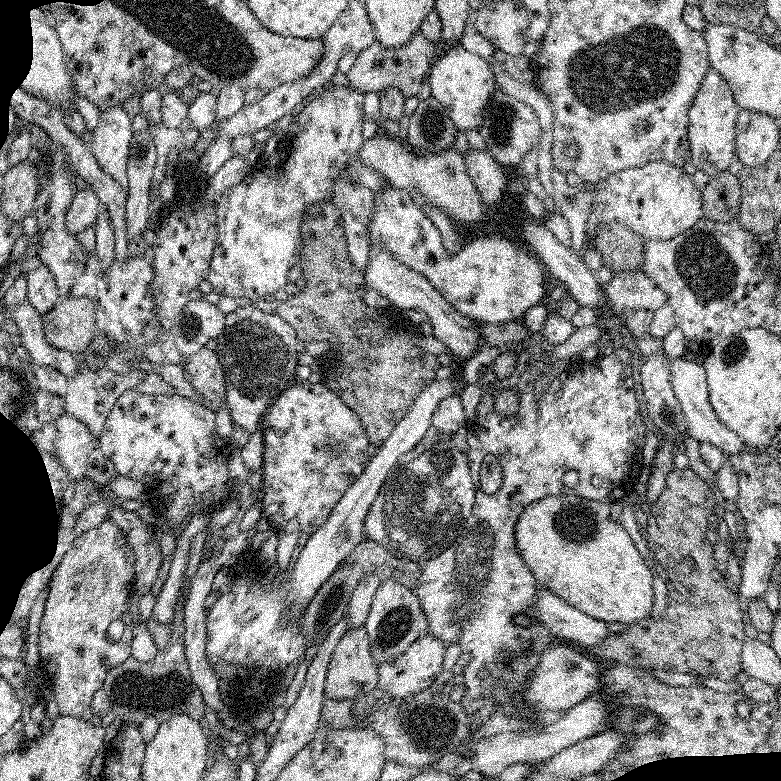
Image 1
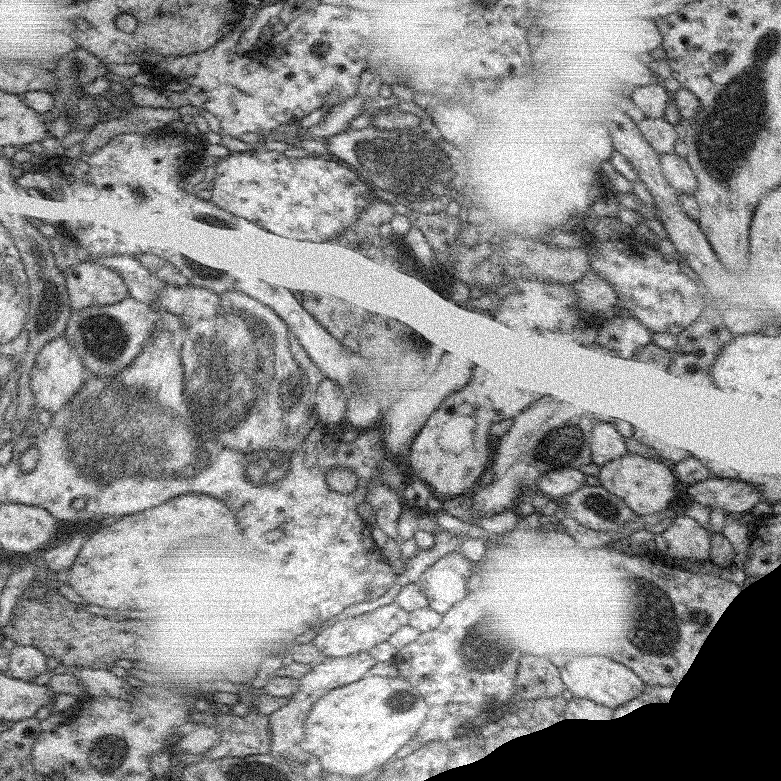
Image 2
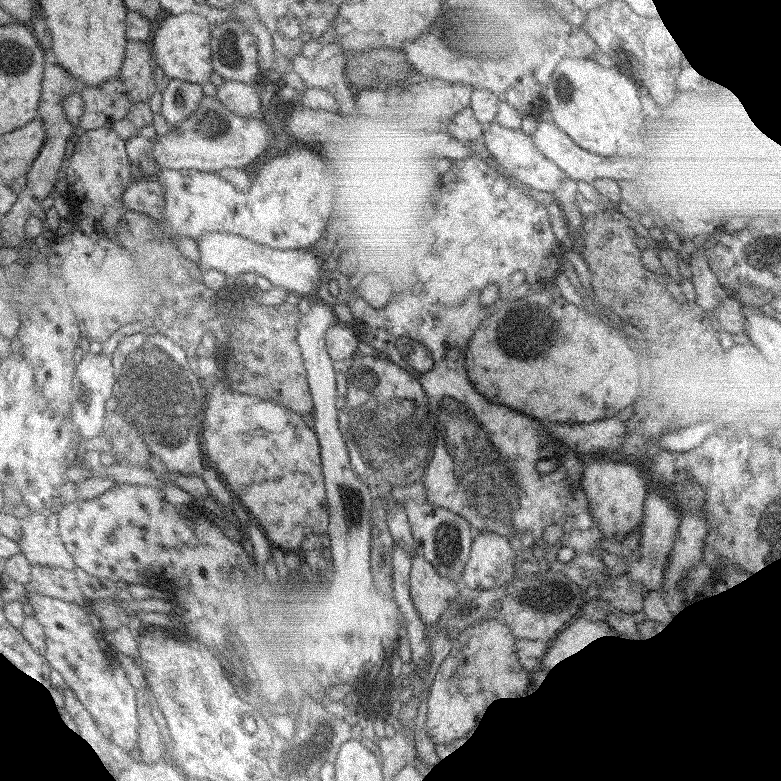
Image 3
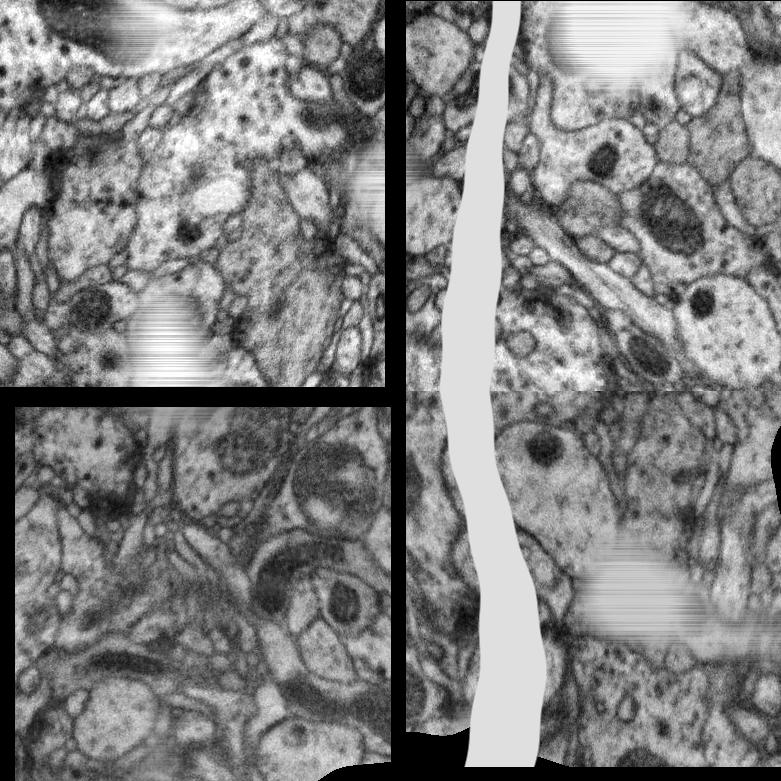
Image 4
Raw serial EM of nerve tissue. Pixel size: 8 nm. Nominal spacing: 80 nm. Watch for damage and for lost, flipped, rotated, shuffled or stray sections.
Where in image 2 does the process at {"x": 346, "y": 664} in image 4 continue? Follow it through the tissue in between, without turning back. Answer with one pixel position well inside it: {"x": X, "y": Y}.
{"x": 89, "y": 284}

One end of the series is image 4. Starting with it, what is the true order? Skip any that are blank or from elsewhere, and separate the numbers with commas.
4, 1, 3, 2

